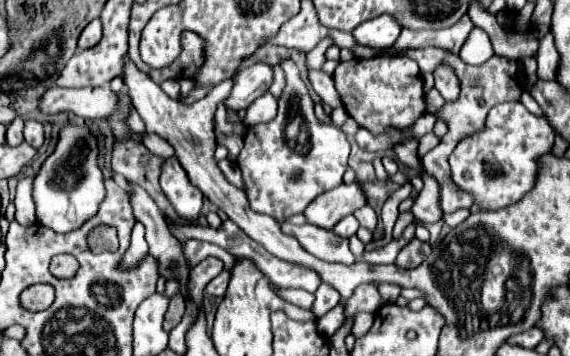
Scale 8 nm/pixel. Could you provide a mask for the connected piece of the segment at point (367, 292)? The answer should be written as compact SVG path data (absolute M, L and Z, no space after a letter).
M361 284L349 300L345 300L345 314L355 316L357 312L377 312L383 306L381 294L377 290L377 284Z

